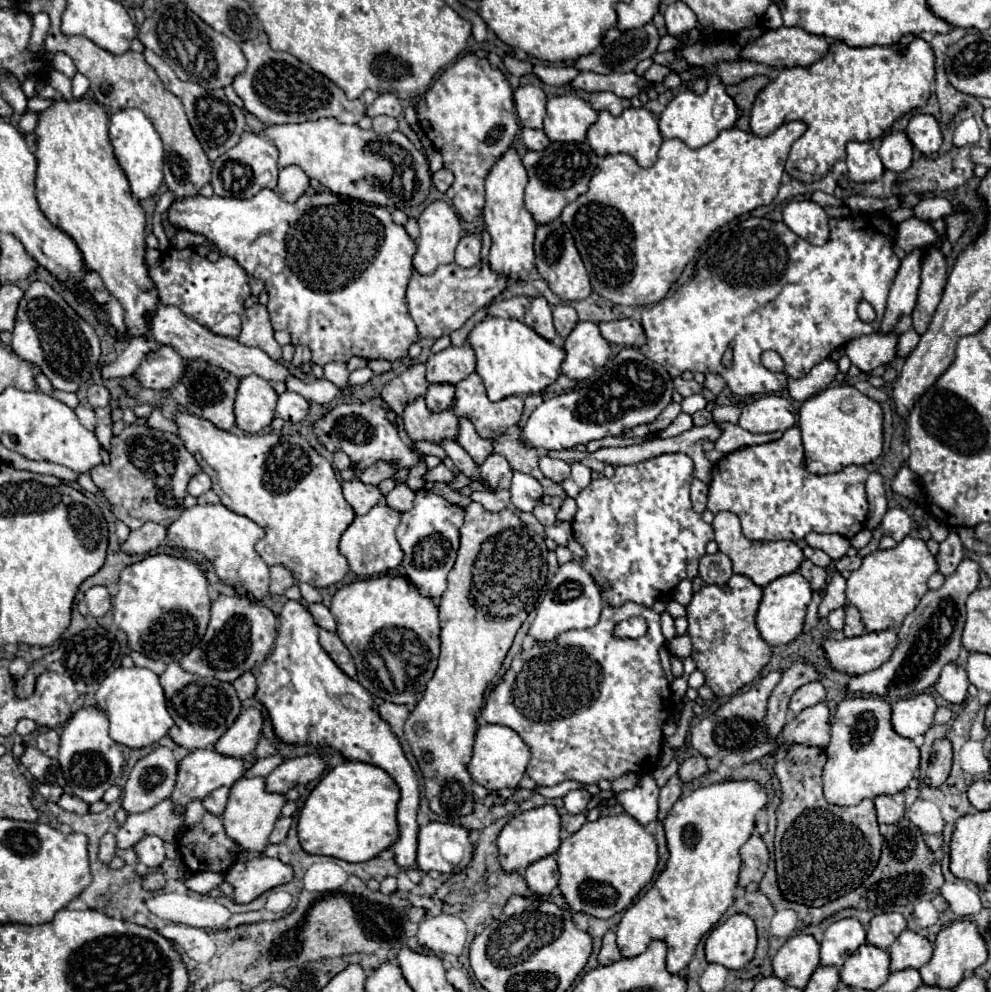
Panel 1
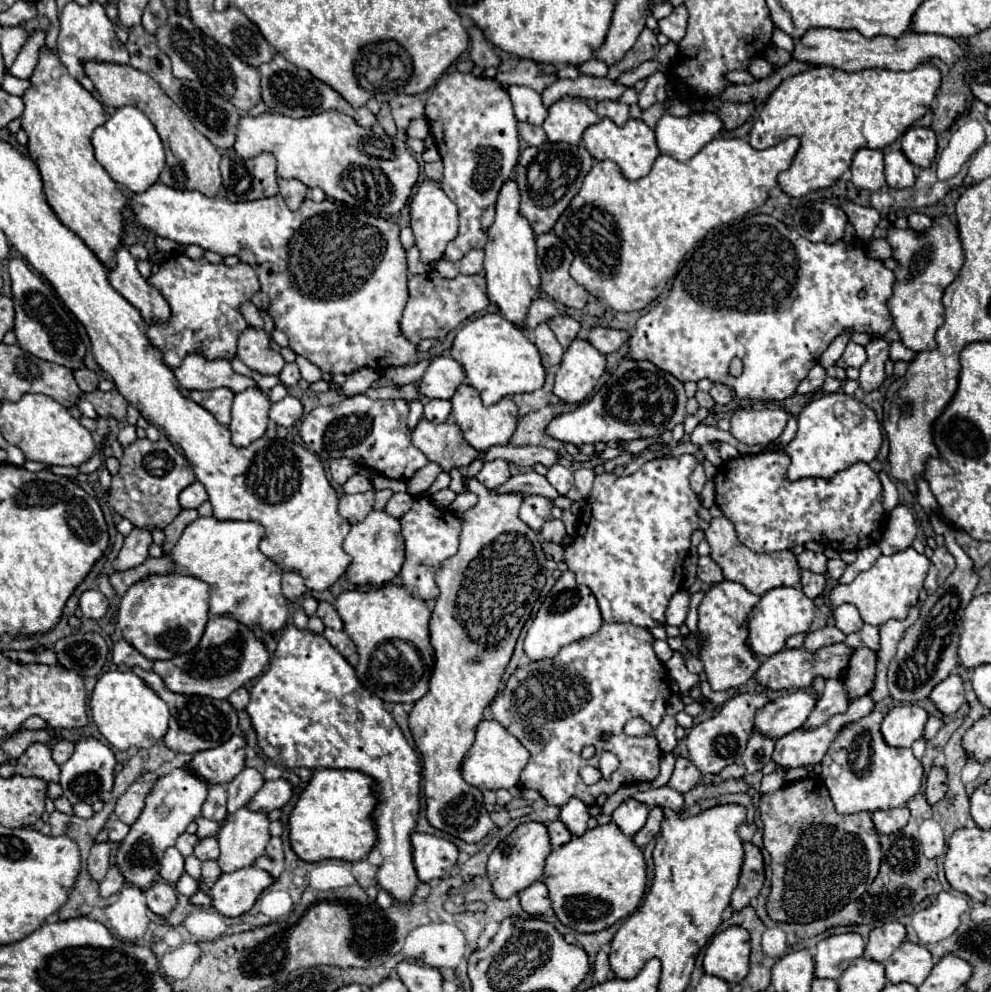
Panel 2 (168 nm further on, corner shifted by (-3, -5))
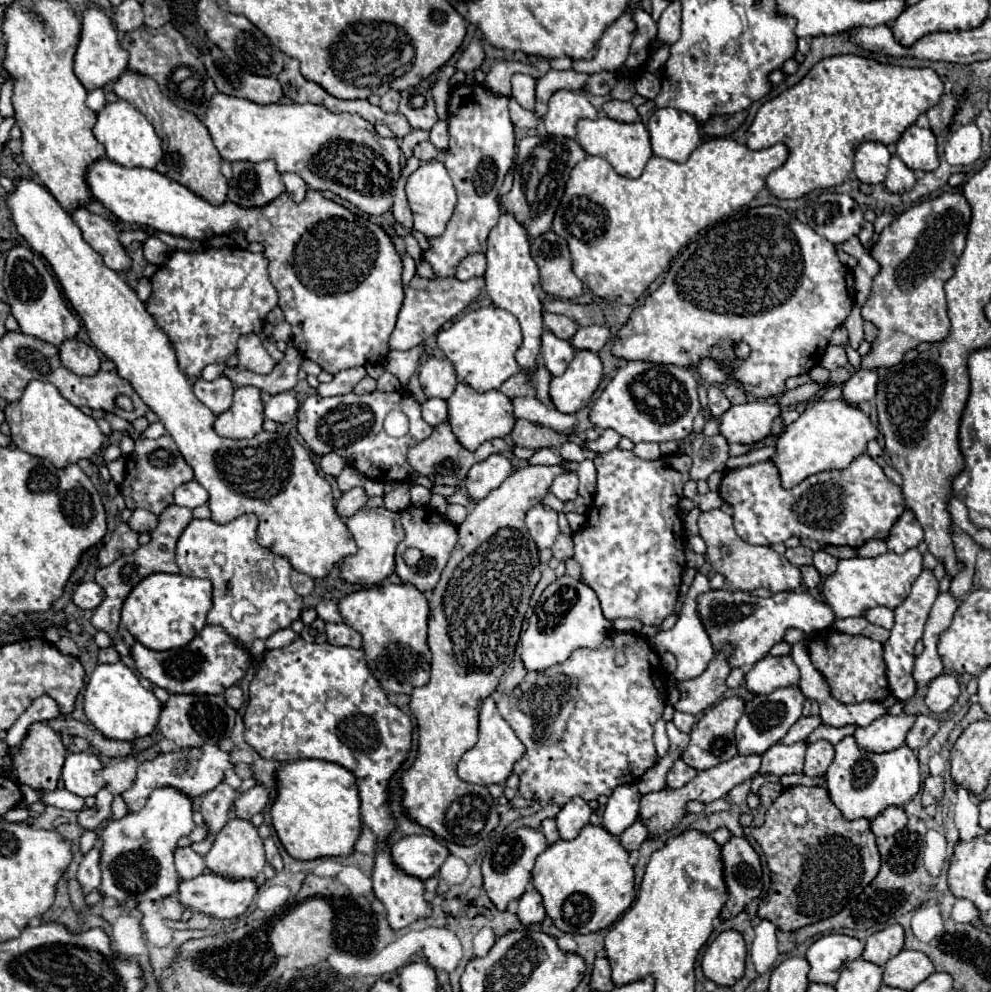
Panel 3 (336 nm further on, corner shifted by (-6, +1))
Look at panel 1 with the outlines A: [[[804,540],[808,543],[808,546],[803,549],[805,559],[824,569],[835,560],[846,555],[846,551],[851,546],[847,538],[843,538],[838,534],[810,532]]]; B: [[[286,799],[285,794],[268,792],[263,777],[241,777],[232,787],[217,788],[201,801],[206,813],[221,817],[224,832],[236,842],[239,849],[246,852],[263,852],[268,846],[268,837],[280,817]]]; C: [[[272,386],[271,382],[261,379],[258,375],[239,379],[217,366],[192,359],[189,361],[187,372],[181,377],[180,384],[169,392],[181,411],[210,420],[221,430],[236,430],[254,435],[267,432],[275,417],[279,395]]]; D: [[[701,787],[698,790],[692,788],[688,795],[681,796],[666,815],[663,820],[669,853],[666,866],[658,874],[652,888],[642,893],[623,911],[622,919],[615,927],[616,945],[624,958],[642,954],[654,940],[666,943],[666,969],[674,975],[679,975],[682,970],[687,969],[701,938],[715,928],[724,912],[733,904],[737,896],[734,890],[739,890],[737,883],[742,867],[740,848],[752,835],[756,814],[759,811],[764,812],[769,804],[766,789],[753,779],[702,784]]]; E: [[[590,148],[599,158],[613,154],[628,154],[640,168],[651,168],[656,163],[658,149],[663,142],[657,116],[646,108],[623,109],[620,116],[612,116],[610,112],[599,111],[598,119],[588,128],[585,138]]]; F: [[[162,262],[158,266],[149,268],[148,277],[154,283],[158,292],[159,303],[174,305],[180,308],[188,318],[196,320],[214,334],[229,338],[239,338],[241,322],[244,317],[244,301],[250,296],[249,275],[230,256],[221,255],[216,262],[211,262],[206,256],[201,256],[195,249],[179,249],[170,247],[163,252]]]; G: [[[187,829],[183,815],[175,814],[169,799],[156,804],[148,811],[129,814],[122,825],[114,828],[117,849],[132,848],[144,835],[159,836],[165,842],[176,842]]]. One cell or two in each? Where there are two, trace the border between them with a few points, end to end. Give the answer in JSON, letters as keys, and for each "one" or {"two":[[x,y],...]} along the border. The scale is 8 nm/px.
{"A":{"two":[[808,546],[821,549],[833,561]]},"B":{"two":[[230,787],[226,802],[221,816]]},"C":{"two":[[240,379],[237,383],[233,402],[234,429]]},"D":"one","E":"one","F":"one","G":"one"}

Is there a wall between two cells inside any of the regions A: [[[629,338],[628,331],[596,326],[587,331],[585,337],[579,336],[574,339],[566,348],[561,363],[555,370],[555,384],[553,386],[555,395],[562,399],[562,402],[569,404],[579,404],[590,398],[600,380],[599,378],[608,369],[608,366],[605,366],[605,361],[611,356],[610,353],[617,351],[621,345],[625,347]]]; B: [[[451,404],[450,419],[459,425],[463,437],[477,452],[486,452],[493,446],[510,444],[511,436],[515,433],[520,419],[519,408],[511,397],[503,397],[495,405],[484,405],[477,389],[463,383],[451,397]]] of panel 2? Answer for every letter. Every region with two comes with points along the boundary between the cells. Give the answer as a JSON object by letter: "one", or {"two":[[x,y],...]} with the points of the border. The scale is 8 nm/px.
{"A":{"two":[[584,338],[596,348],[607,357]]},"B":"one"}

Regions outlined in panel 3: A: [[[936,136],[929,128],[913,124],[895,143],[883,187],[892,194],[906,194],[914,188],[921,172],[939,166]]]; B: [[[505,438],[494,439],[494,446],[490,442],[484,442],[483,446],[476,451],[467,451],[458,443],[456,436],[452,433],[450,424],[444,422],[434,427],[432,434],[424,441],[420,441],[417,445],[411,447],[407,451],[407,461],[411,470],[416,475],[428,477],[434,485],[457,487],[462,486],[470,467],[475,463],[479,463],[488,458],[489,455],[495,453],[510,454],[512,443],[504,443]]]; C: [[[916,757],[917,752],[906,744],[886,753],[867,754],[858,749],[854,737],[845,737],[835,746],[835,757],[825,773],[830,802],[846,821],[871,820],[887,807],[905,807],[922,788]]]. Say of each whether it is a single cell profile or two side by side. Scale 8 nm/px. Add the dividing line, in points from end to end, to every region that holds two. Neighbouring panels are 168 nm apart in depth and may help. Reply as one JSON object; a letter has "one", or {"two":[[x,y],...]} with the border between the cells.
{"A":{"two":[[893,151],[904,163],[916,173]]},"B":"one","C":"one"}

